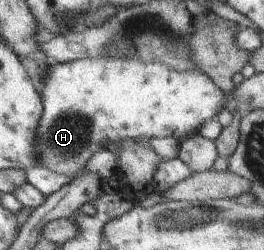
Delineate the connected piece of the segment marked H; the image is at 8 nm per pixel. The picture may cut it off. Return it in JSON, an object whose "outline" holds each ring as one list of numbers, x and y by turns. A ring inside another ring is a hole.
{"outline":[[89,57,82,58,80,61,71,61,64,63,48,63,46,67,46,73,39,75,39,81,43,84,42,89,38,93,40,101,42,101,42,115,38,119,38,125,36,125,36,137,34,137,34,153,38,153,38,167,46,167,46,169,52,169,56,173,62,173,62,175,73,176,78,171,82,171,82,167,88,163,88,159,98,153,98,151,104,150,104,145,108,143,114,143,114,141,124,141,129,139,148,139,151,137,174,137,178,142,184,137,194,134,194,131,198,131,204,121,212,120,216,118,216,115,222,109,224,105,224,92,218,89,212,79,206,76,201,71,174,71,174,69,168,69,166,65,162,63,156,63,156,61,150,63,142,63,142,61,136,61,136,59,124,59,124,57]]}

